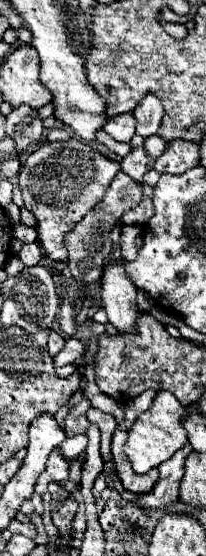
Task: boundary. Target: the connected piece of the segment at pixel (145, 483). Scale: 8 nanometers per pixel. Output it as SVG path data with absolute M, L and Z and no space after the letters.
M118 429L114 433L114 437L112 437L112 457L114 457L114 463L116 463L116 473L118 473L118 477L120 477L120 481L122 481L126 491L144 495L144 493L148 493L154 487L154 483L158 479L158 469L152 469L146 475L134 473L132 467L130 467L128 457L122 451L124 443L126 443L126 433Z

